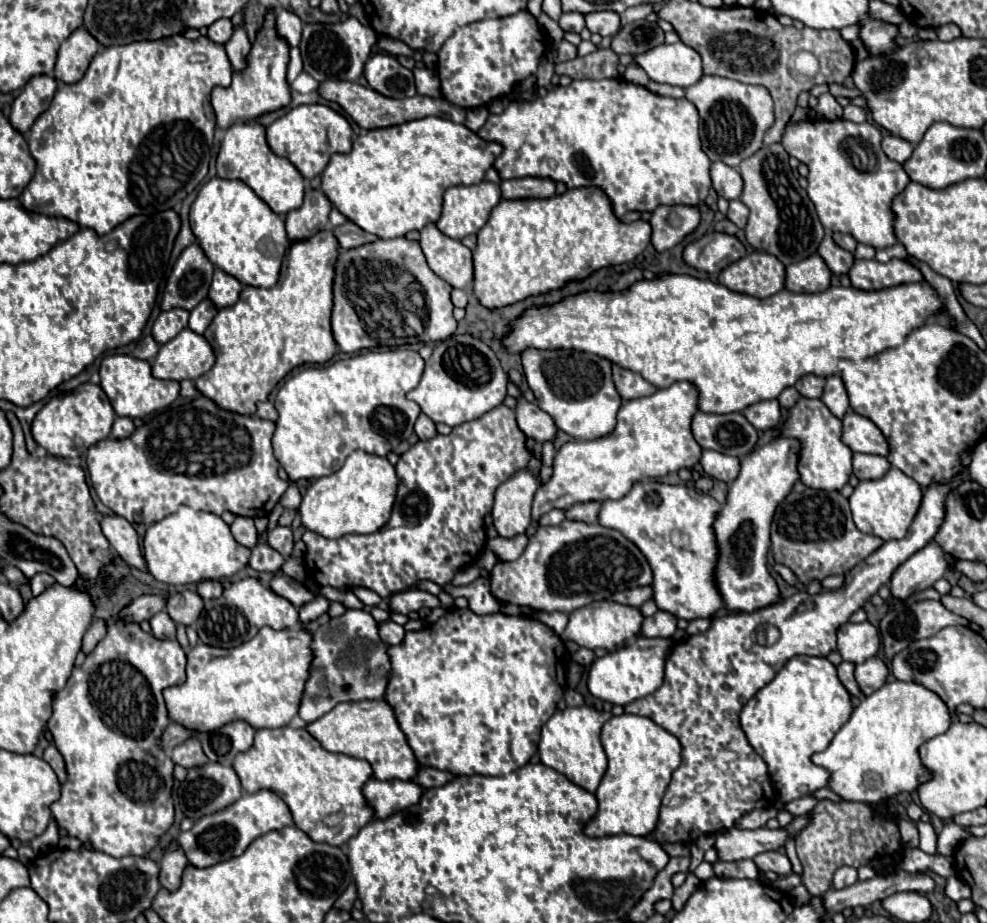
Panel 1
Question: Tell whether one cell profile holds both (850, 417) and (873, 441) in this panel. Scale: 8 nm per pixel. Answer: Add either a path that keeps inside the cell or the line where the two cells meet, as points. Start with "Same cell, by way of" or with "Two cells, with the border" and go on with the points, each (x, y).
Same cell, by way of (873, 440)

